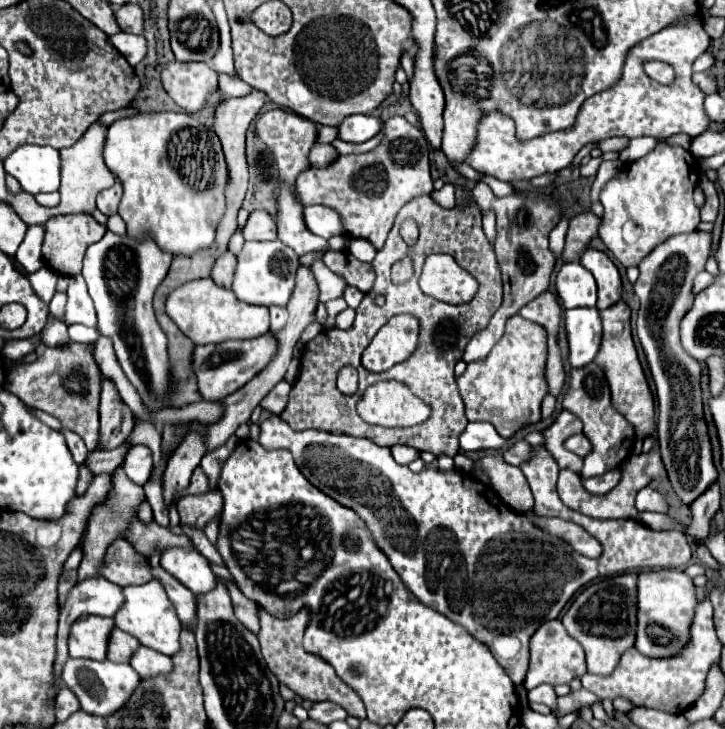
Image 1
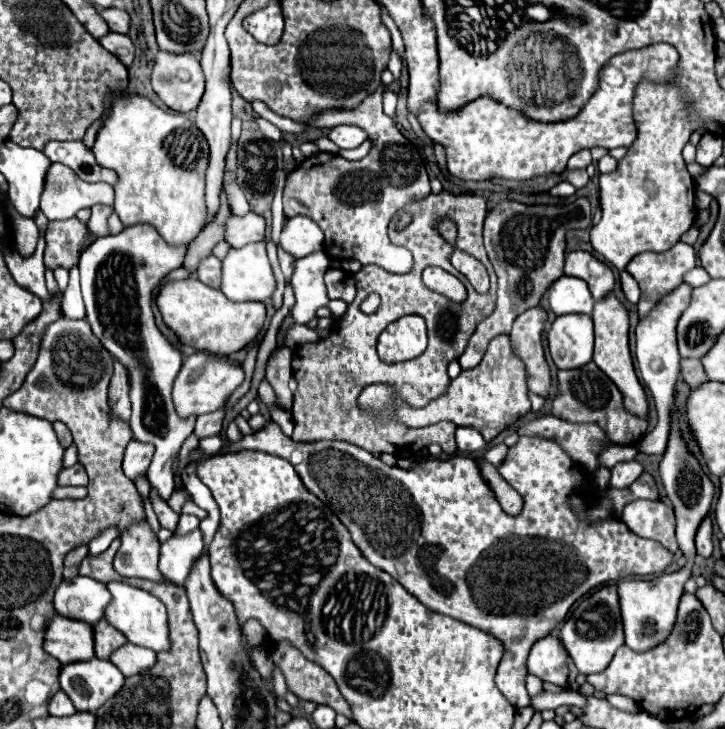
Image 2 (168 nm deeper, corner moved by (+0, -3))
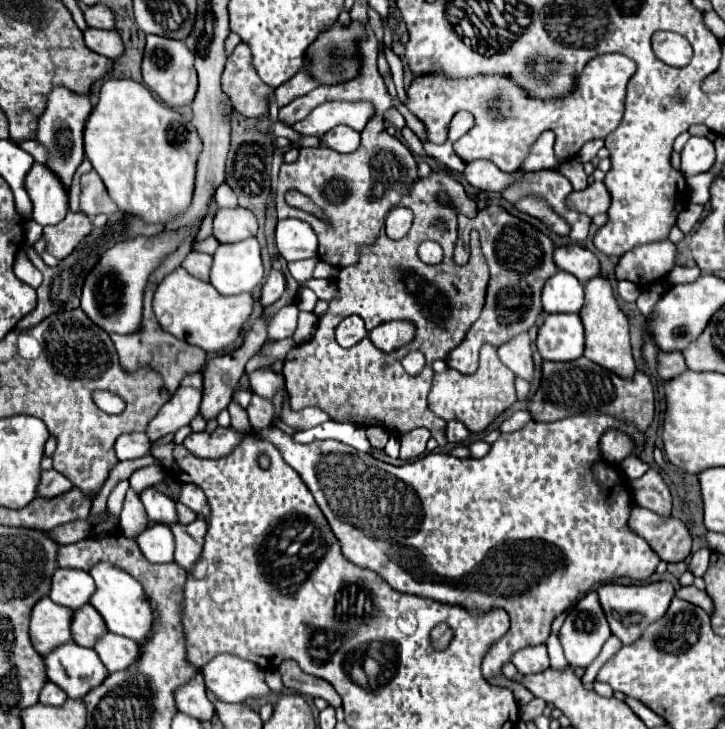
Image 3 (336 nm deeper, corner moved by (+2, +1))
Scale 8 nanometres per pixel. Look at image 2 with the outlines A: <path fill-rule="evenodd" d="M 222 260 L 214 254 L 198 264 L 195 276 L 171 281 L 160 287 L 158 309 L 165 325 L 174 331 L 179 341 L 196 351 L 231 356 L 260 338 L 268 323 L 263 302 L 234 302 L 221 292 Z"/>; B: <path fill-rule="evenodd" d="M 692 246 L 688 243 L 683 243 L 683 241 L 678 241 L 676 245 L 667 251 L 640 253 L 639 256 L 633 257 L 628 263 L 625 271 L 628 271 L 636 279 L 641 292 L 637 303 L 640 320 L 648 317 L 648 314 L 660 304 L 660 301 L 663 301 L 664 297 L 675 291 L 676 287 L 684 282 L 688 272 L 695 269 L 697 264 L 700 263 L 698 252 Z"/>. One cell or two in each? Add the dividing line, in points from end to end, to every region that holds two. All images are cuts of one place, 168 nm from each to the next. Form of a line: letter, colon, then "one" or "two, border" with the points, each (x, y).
A: two, border (194, 276), (209, 286), (220, 290)
B: one

